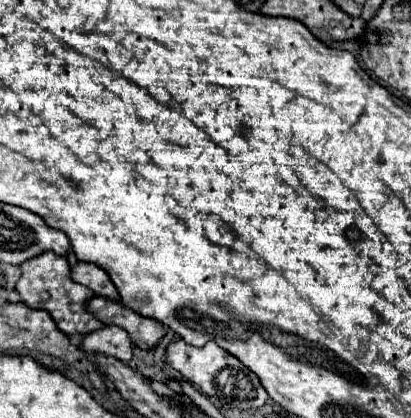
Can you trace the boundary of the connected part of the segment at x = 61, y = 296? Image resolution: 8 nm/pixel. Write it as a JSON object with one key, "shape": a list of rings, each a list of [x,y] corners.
{"shape":[[[44,252],[36,258],[26,260],[24,264],[20,264],[22,268],[22,276],[16,284],[16,290],[22,298],[22,302],[30,308],[36,310],[46,310],[52,320],[56,322],[56,326],[66,334],[88,334],[98,330],[100,326],[104,326],[100,320],[92,318],[90,312],[86,310],[86,300],[90,300],[94,296],[94,292],[90,288],[84,288],[82,284],[76,284],[70,280],[70,264],[64,256],[58,256],[54,252]]]}

